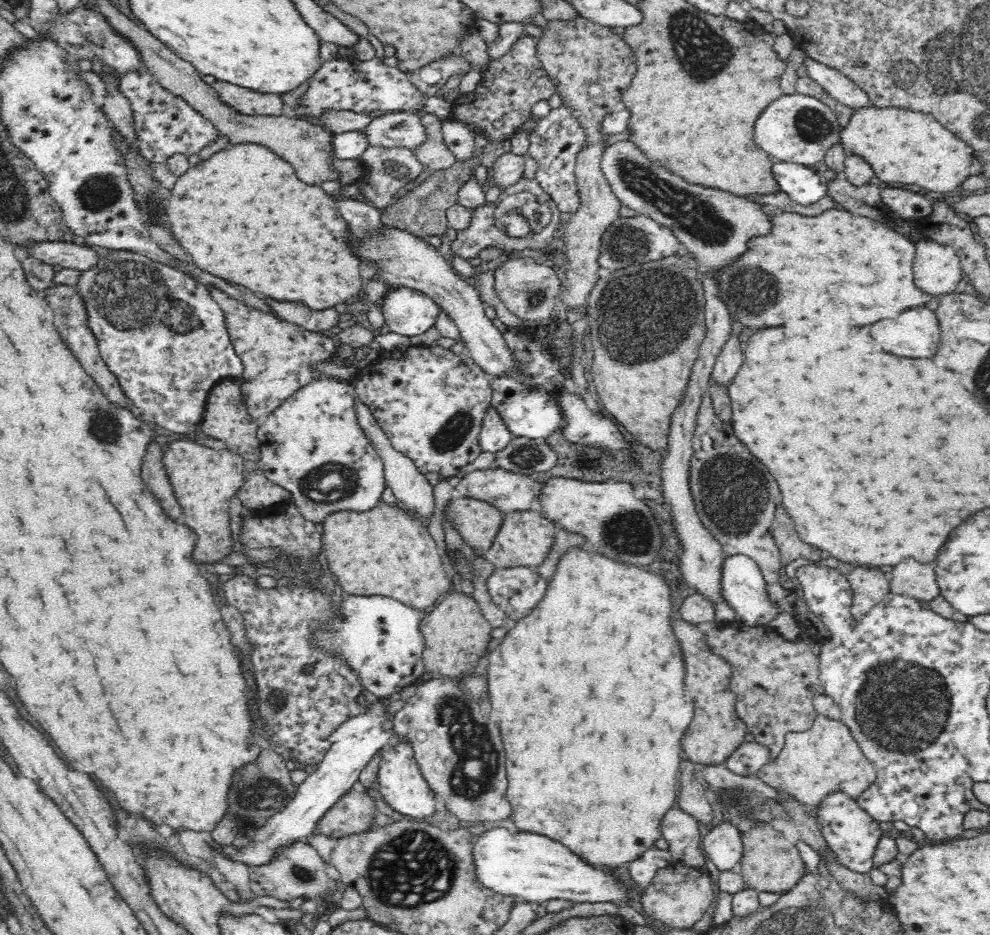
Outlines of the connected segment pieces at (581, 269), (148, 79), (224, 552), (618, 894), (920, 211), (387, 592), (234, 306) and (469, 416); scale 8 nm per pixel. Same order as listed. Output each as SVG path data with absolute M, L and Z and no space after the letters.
M583 17L575 21L542 20L542 36L536 38L535 54L542 68L554 83L554 92L562 98L562 108L567 110L567 117L582 129L582 144L574 160L574 172L577 185L581 194L580 208L573 214L566 216L565 232L563 233L564 244L567 248L568 261L565 263L562 274L562 290L558 296L559 302L570 307L569 313L582 314L587 309L586 297L594 282L597 281L596 272L599 269L595 265L596 254L598 254L599 239L602 232L616 216L621 206L619 198L613 193L601 167L601 160L606 148L608 138L612 133L605 130L605 120L616 112L618 104L623 101L623 96L634 78L637 69L637 57L634 49L622 35L614 34L610 27L592 23Z
M144 66L124 70L118 76L124 96L130 101L138 128L140 155L146 162L162 162L174 153L192 155L214 140L215 126L181 95L166 90Z
M176 440L166 446L162 454L162 464L166 470L166 476L174 488L174 496L178 498L178 504L182 507L186 524L198 534L198 540L194 544L194 556L204 562L222 562L230 557L232 552L232 530L230 529L230 498L237 495L237 491L244 485L244 458L228 448L214 450L207 446L197 444L195 441Z
M496 827L487 830L484 834L477 838L476 850L477 875L481 879L482 884L498 891L500 894L517 894L522 901L528 901L533 905L538 903L546 904L552 898L562 898L562 900L570 900L570 902L610 902L616 906L630 906L632 904L632 890L630 886L620 880L614 872L613 867L604 867L590 862L586 862L584 858L580 858L578 854L574 854L568 846L536 834L532 830L518 830L512 834L510 830L504 827Z
M902 188L880 190L882 203L887 212L911 221L924 221L934 210L933 202L924 195Z
M382 498L376 506L368 510L336 510L325 516L324 533L321 540L324 541L325 554L329 568L332 568L334 578L338 580L339 585L344 588L344 596L390 596L396 598L397 602L402 602L408 607L424 610L430 607L438 600L440 596L446 594L450 586L450 574L446 568L440 554L436 540L432 538L428 526L422 526L414 511L400 506L392 506L384 502Z
M205 286L208 294L225 312L226 322L233 339L235 353L241 358L245 369L239 381L242 394L249 413L258 418L262 414L270 414L284 398L288 398L294 390L304 383L310 382L317 372L310 369L312 362L329 360L336 351L338 341L330 335L318 335L315 332L300 329L292 323L278 321L272 315L260 313L244 302L232 298L228 292L218 286Z
M436 344L410 347L405 351L389 351L375 362L358 370L355 381L357 400L382 427L392 446L410 458L418 471L436 484L453 484L459 467L473 462L482 448L479 434L484 404L491 398L488 375L465 354L456 355L450 349Z

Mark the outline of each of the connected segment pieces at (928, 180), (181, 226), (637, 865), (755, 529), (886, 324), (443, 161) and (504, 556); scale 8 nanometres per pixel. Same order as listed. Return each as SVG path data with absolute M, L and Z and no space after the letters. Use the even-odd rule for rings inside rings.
M896 107L857 110L840 132L848 153L861 154L884 182L918 184L934 192L950 192L972 174L974 150L966 140L954 136L934 116Z
M254 142L230 143L224 150L214 152L208 158L200 158L198 164L188 166L187 170L188 172L178 176L174 188L165 192L165 200L168 198L168 206L165 210L174 236L178 238L182 248L192 256L194 264L200 270L204 270L204 272L208 272L208 274L212 274L220 280L226 280L230 284L244 286L252 292L260 292L260 294L264 294L264 296L268 296L276 302L302 302L310 310L332 309L334 304L346 300L348 296L354 296L360 290L362 284L360 284L360 274L358 274L358 260L354 256L346 254L346 250L342 250L342 246L338 246L338 230L342 230L342 226L346 226L346 222L344 222L344 218L342 218L338 209L335 208L334 202L318 184L302 182L302 179L296 176L294 169L290 168L290 165L269 147Z
M655 846L646 849L642 855L632 860L629 866L631 878L637 887L644 890L650 883L658 869L668 867L673 860L668 850L662 850Z
M708 396L702 398L700 410L697 409L690 448L688 481L694 502L694 512L698 515L699 522L712 534L714 540L718 541L724 556L744 555L751 558L761 567L767 584L776 584L780 568L782 568L780 549L774 539L773 531L774 506L782 502L778 482L770 476L768 468L756 456L750 454L748 446L734 436L732 426L726 426L726 422L718 418L718 414L712 410L712 402Z
M914 308L896 318L878 320L870 330L886 352L906 358L934 356L940 342L936 316L928 308Z
M427 112L420 113L419 118L424 128L424 138L420 144L410 148L414 157L425 167L428 166L433 170L448 168L456 160L452 151L446 146L441 129L443 122L436 115Z
M532 507L528 510L510 511L505 513L505 522L498 532L492 546L482 555L495 567L503 569L514 569L518 567L536 568L542 564L552 542L554 542L554 522L538 508Z

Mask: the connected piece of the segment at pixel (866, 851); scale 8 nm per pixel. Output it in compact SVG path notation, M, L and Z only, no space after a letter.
M834 793L826 800L823 808L818 808L819 820L825 844L839 856L841 864L855 873L868 874L874 868L872 859L876 842L880 840L882 831L878 822L868 816L864 809L857 805L857 801L851 801L842 793Z

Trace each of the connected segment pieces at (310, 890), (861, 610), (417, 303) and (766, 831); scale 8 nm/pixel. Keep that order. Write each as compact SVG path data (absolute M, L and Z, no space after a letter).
M304 841L290 845L273 864L251 869L251 890L254 896L274 896L278 900L291 901L297 898L328 900L334 894L342 892L340 881L334 880L326 872L326 859L322 858L313 846Z
M844 564L842 574L846 574L852 584L853 604L850 615L852 625L855 625L890 593L888 580L880 570L868 570L860 566L850 568L850 564Z
M398 288L388 293L381 307L390 330L402 336L418 336L436 326L441 308L425 294Z
M754 823L754 826L743 833L744 852L737 865L737 871L743 878L746 889L752 889L758 893L772 893L776 896L783 895L792 890L802 877L809 872L805 861L801 857L797 846L789 842L782 832L775 830L770 823Z

